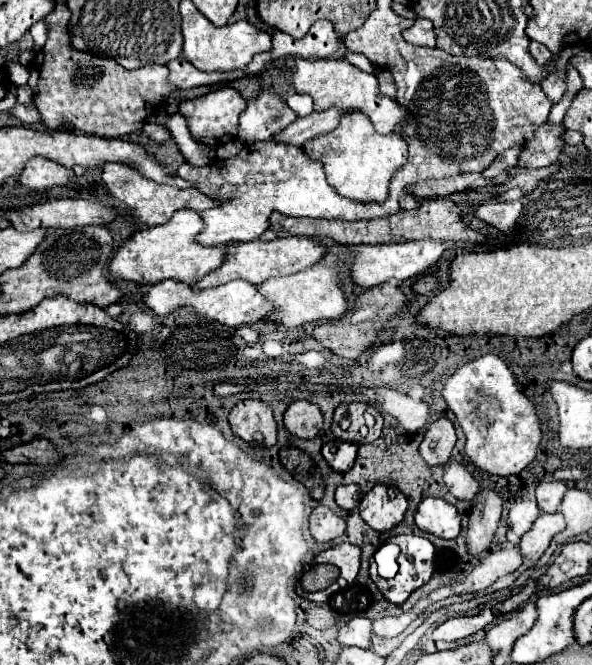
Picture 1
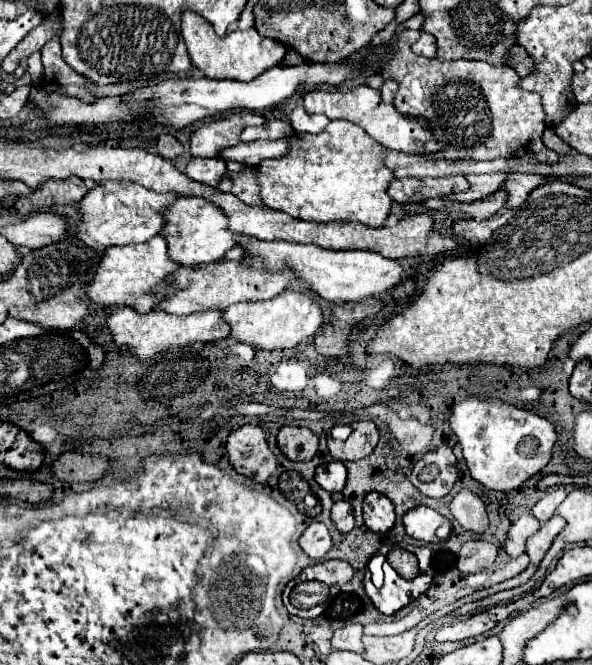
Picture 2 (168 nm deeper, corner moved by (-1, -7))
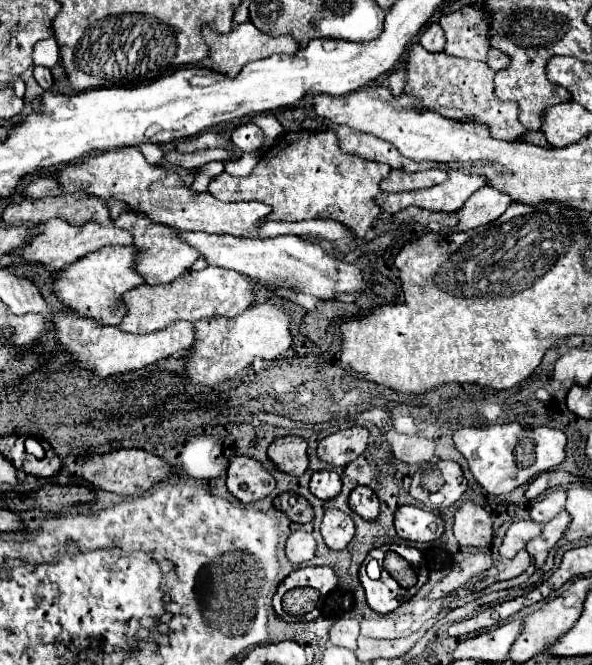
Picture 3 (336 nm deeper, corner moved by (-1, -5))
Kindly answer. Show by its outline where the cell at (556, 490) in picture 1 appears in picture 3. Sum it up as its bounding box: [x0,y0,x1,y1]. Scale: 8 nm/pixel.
[530,489,566,525]

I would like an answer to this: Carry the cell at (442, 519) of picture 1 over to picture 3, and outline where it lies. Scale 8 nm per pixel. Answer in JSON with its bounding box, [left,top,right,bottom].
[394,505,444,541]

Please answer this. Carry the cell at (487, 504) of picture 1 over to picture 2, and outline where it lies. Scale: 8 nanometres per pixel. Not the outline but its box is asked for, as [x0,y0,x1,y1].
[458,539,498,573]

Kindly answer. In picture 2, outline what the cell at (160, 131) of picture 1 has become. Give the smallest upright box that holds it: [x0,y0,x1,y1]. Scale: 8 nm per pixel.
[158,135,182,159]

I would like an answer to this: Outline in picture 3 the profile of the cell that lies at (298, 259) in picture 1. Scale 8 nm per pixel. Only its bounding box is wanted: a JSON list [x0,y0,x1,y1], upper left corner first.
[120,267,254,333]

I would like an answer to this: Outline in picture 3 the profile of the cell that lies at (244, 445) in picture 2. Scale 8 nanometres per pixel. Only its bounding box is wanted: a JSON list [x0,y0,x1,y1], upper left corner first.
[226,455,274,503]

